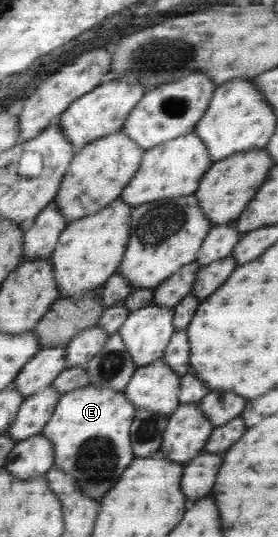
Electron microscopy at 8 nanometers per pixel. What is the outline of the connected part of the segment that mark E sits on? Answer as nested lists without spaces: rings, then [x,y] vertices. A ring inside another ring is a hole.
[[[87,384],[64,393],[42,429],[43,437],[53,445],[54,465],[71,475],[79,491],[95,502],[100,502],[133,461],[130,427],[135,414],[124,391]]]

